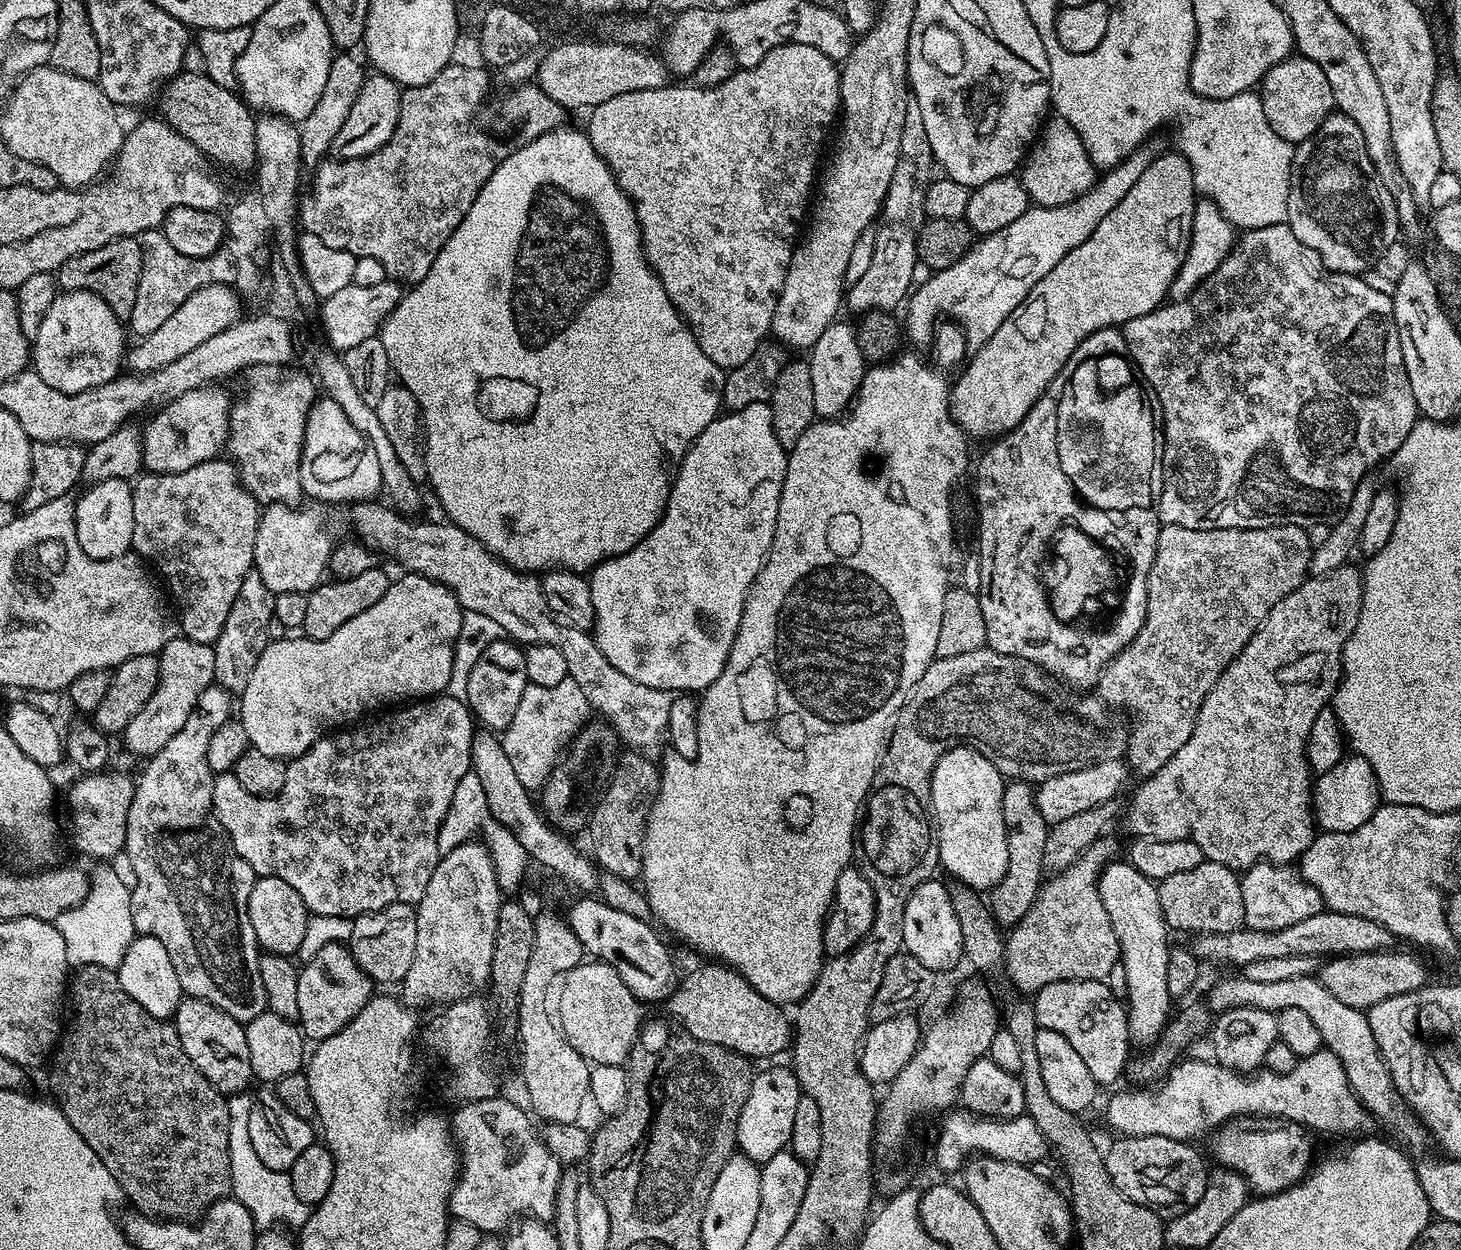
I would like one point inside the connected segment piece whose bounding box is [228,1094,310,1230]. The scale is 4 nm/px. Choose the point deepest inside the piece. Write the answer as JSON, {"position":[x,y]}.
{"position":[269,1195]}

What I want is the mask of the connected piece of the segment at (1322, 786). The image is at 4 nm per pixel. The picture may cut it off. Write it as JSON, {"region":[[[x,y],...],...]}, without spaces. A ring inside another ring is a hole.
{"region":[[[1355,754],[1345,757],[1333,770],[1321,773],[1313,785],[1313,816],[1317,827],[1324,832],[1353,832],[1370,820],[1381,802],[1376,772],[1365,759]]]}

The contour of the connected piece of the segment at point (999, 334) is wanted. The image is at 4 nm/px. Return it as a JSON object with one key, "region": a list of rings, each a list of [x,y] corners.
{"region":[[[1171,151],[1165,156],[1157,155],[1152,164],[1146,166],[1146,170],[1142,170],[1142,178],[1138,178],[1138,182],[1134,182],[1134,186],[1130,186],[1126,198],[1122,198],[1122,202],[1118,202],[1118,206],[1114,206],[1114,210],[1110,210],[1110,214],[1106,214],[1106,218],[1102,218],[1102,222],[1098,222],[1098,226],[1094,226],[1094,234],[1090,234],[1090,238],[1086,238],[1086,242],[1082,242],[1082,246],[1070,250],[1070,254],[1066,254],[1066,258],[1062,258],[1062,262],[1058,262],[1058,266],[1054,266],[1054,270],[1050,270],[1050,274],[1046,274],[1046,278],[1042,278],[1042,282],[1038,282],[1034,286],[1034,290],[1030,290],[1030,294],[1026,294],[1026,298],[1014,309],[1010,318],[1006,318],[1006,322],[1002,322],[1002,326],[998,326],[998,330],[994,330],[994,338],[990,338],[990,342],[986,342],[986,346],[971,353],[970,359],[963,365],[963,368],[965,367],[964,373],[951,385],[949,397],[952,417],[956,419],[956,424],[964,431],[965,436],[969,438],[975,438],[975,436],[999,438],[1012,428],[1017,428],[1022,422],[1022,418],[1026,418],[1026,414],[1030,414],[1034,402],[1038,402],[1040,395],[1047,390],[1048,384],[1054,382],[1054,378],[1062,370],[1062,366],[1066,366],[1070,354],[1074,354],[1074,350],[1078,350],[1080,343],[1086,338],[1090,338],[1090,334],[1103,328],[1123,326],[1130,318],[1150,314],[1165,303],[1166,297],[1171,293],[1174,278],[1180,269],[1180,262],[1186,258],[1188,253],[1192,237],[1194,210],[1198,199],[1190,162],[1186,162],[1186,158],[1181,156],[1179,151]]]}

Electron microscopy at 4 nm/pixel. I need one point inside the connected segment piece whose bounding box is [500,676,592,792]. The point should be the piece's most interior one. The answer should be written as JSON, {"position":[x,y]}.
{"position":[548,718]}

